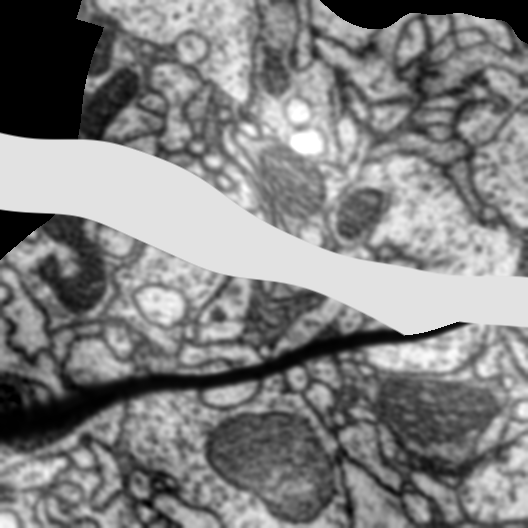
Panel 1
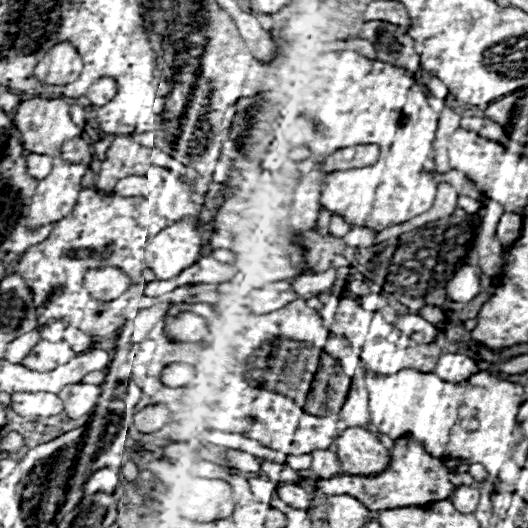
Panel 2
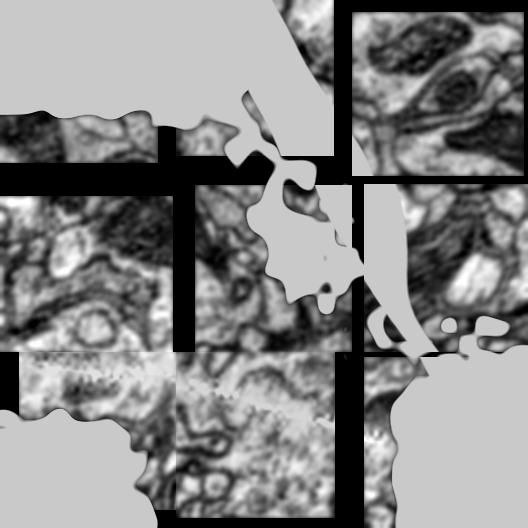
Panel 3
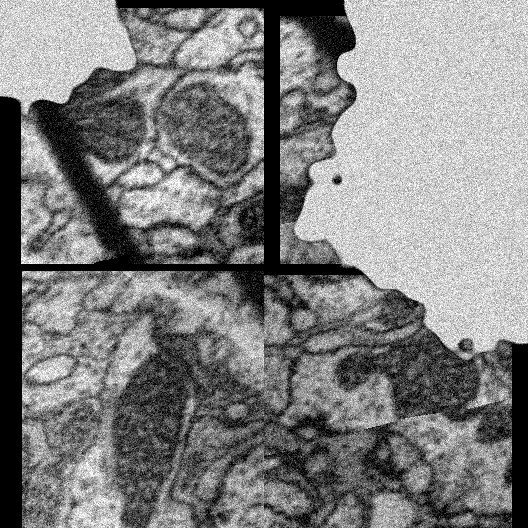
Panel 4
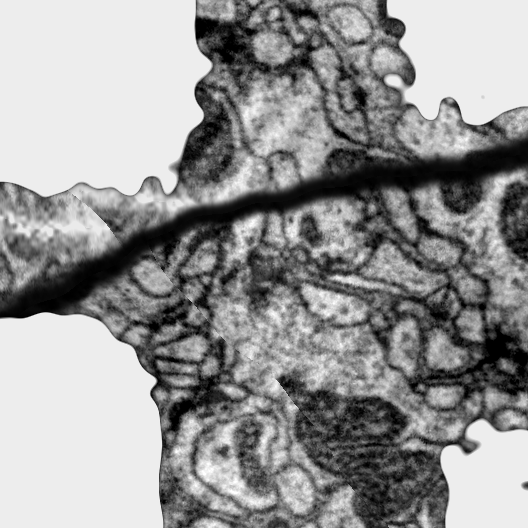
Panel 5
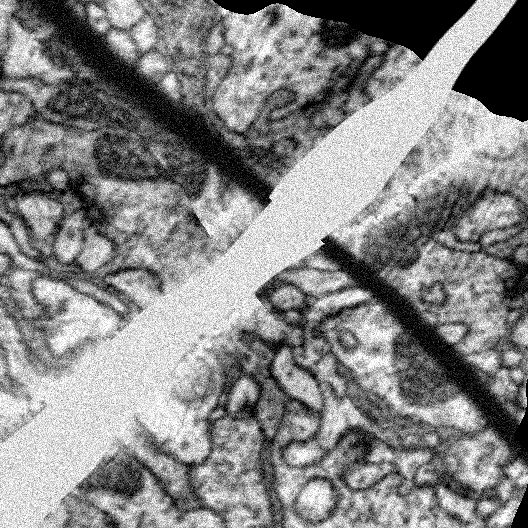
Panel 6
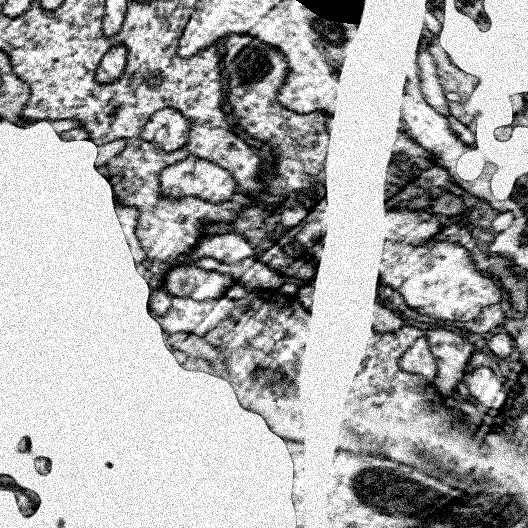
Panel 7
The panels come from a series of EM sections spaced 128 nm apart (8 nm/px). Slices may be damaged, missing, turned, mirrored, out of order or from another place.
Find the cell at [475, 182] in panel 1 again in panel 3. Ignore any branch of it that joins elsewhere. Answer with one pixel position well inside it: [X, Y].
[325, 13]

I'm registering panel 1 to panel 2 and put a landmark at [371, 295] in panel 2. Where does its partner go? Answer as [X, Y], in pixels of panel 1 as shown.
[373, 414]

